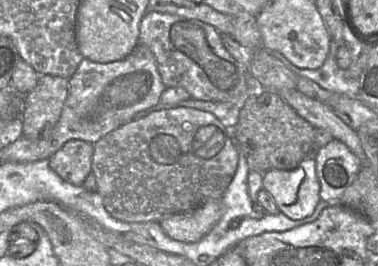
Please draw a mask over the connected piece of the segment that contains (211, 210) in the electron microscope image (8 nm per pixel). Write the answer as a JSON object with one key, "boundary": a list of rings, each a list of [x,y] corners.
{"boundary":[[[211,200],[193,211],[175,214],[160,222],[163,232],[171,239],[195,243],[218,223],[222,215],[220,200]]]}

